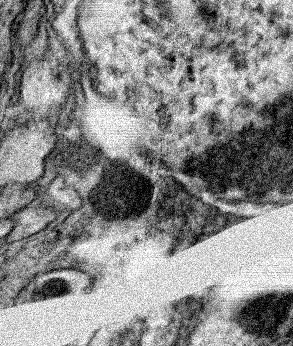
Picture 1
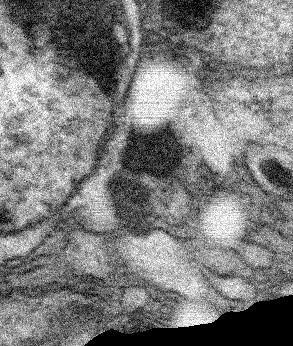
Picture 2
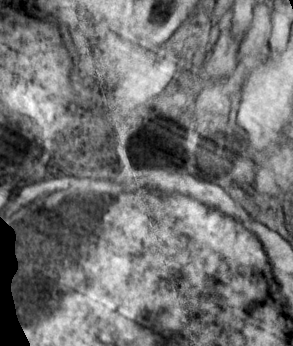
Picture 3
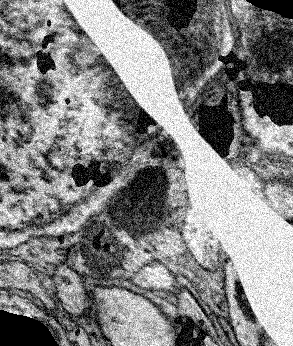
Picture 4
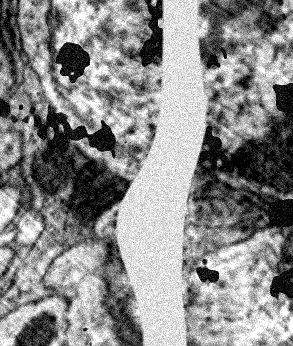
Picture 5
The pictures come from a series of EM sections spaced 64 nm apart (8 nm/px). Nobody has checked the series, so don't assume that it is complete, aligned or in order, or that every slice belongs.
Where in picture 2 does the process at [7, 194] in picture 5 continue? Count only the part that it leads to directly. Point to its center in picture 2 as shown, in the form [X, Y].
[161, 259]

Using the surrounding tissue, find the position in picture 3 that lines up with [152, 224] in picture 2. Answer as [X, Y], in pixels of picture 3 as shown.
[234, 128]

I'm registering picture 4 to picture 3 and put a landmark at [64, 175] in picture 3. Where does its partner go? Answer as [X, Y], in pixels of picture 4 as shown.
[214, 82]

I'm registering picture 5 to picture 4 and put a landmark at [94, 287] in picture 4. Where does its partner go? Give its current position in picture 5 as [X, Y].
[16, 169]

